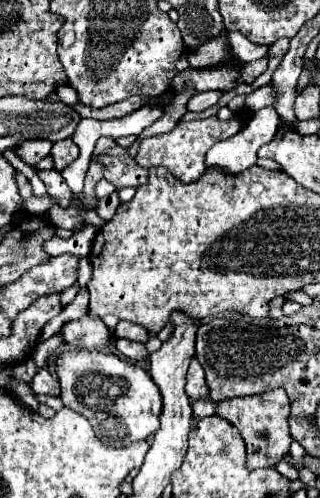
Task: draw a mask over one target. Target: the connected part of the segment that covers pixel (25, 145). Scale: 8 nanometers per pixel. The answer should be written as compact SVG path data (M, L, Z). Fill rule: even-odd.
M33 138L33 140L25 140L21 142L21 146L17 148L17 154L21 156L21 160L29 166L37 164L43 156L47 156L51 152L53 142L43 140L43 138Z

